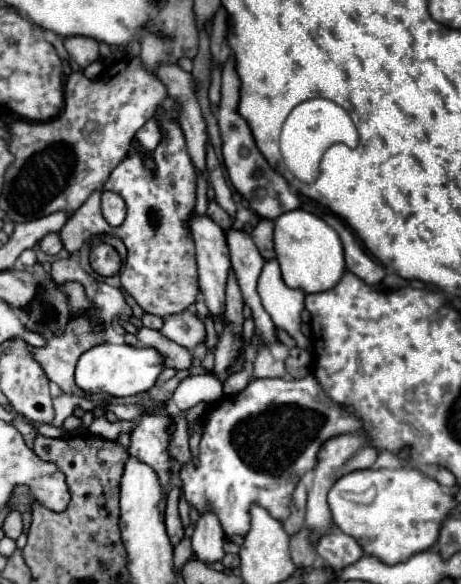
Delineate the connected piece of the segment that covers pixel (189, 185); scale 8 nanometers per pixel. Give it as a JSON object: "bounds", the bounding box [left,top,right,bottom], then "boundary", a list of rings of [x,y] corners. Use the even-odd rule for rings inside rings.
{"bounds":[60,107,198,315],"boundary":[[[158,107],[156,119],[162,131],[158,147],[148,153],[156,169],[144,167],[144,155],[128,155],[108,177],[102,189],[94,191],[86,203],[68,219],[60,231],[60,239],[70,253],[78,253],[86,239],[92,235],[116,235],[124,241],[128,249],[126,265],[120,271],[122,289],[146,311],[152,315],[172,315],[186,311],[194,301],[198,291],[198,271],[194,241],[188,227],[192,209],[196,203],[196,169],[186,151],[184,133],[176,119],[164,117],[164,107]],[[102,191],[118,193],[126,207],[126,219],[120,227],[106,223],[100,211]]]}

